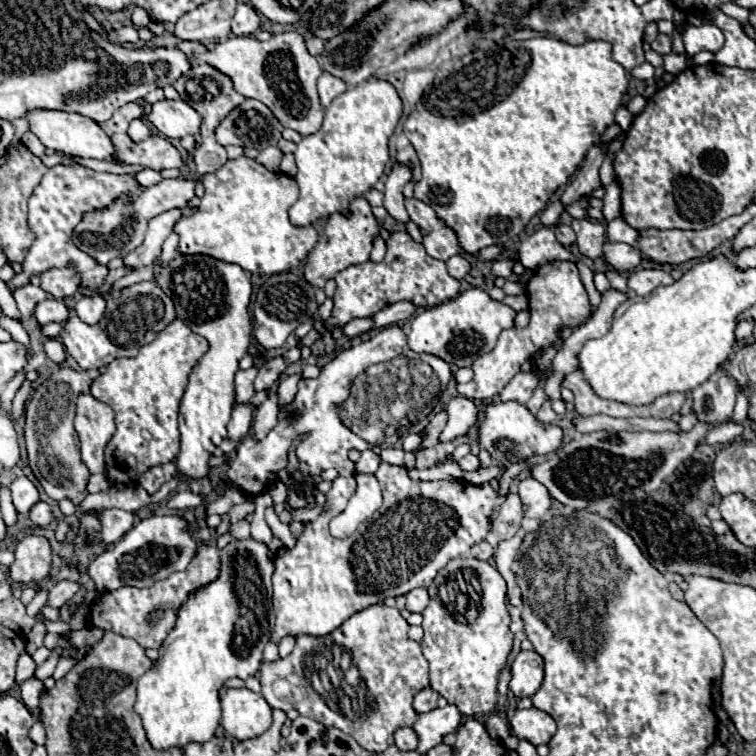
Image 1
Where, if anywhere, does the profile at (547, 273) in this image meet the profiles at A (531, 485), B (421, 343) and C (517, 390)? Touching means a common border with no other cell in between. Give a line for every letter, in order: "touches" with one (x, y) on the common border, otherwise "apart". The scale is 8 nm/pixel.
A: apart
B: touches (493, 347)
C: touches (506, 384)

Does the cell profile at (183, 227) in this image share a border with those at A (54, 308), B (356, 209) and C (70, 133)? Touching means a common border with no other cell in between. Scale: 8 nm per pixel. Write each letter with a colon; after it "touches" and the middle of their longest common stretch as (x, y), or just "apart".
A: apart
B: touches (314, 246)
C: apart

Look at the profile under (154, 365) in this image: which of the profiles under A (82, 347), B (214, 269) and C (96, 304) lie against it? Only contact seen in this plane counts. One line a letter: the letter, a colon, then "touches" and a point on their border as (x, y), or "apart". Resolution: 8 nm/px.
A: touches (142, 346)
B: touches (188, 377)
C: apart

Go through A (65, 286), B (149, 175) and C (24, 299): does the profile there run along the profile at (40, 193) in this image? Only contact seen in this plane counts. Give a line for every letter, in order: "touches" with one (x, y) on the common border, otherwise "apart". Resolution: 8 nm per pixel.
A: touches (63, 267)
B: touches (138, 181)
C: touches (20, 287)

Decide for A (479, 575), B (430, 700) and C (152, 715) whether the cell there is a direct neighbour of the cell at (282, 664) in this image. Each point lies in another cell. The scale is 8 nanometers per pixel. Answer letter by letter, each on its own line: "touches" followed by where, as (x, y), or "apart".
A: touches (425, 660)
B: touches (414, 696)
C: touches (259, 667)

